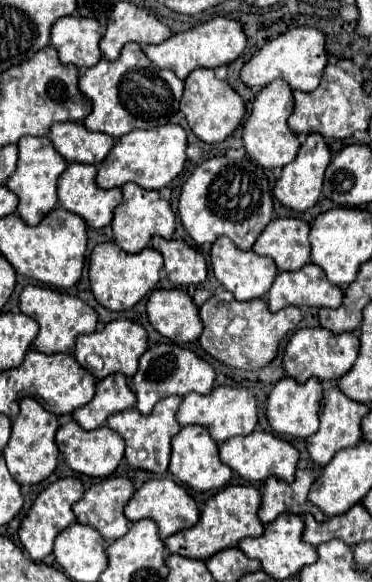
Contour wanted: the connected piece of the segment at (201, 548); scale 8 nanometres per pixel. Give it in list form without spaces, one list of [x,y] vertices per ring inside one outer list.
[[[225,486],[207,500],[205,508],[201,510],[199,522],[191,528],[171,534],[165,540],[165,546],[171,554],[181,554],[185,558],[195,558],[195,560],[207,560],[219,550],[237,546],[241,538],[261,536],[263,524],[257,518],[259,504],[261,504],[261,494],[257,488],[253,488],[253,486]]]

